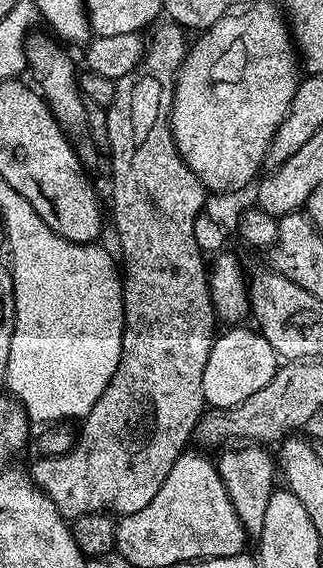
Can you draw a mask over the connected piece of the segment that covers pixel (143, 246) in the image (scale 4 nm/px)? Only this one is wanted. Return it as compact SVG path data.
M170 19L156 24L154 28L150 30L150 33L151 41L149 37L149 44L146 46L143 56L139 59L139 65L133 71L129 71L129 75L125 75L123 78L121 78L121 80L115 82L115 98L113 99L113 103L111 105L106 106L107 122L109 123L109 156L111 156L111 173L113 176L115 176L115 233L117 236L119 236L119 249L121 252L123 252L123 261L121 257L121 276L123 278L123 338L121 339L121 359L117 363L117 371L113 375L113 379L109 379L109 387L105 387L105 391L101 395L101 399L97 399L97 403L93 403L93 411L89 411L89 415L82 418L81 425L83 425L83 434L81 434L80 437L78 434L77 444L72 446L70 452L62 453L56 457L48 457L46 455L40 456L38 458L40 461L37 462L36 465L32 467L32 469L29 469L29 476L31 480L34 481L35 484L38 485L39 488L47 494L47 497L55 506L57 506L59 509L59 514L61 514L64 519L74 519L76 517L87 516L90 513L105 513L108 511L115 515L126 515L128 513L136 513L137 511L141 511L141 507L149 507L149 503L153 503L153 495L157 495L157 491L161 491L161 483L165 483L165 479L169 479L169 471L173 471L173 463L177 463L177 459L188 448L189 442L192 440L193 434L195 432L195 425L205 412L205 393L202 390L202 372L205 371L206 360L209 359L209 353L213 340L213 332L211 333L211 328L213 328L214 325L217 325L217 318L215 315L215 308L211 302L209 265L208 262L203 262L206 261L205 255L197 247L197 239L193 239L193 223L204 212L203 204L206 203L207 197L209 198L209 191L206 189L206 187L204 187L201 179L199 179L197 175L195 175L193 171L189 169L185 163L185 159L183 159L177 151L177 147L175 146L175 139L173 137L173 131L171 130L171 108L173 107L173 99L175 98L175 78L178 77L179 68L181 68L183 65L183 60L187 57L189 41L186 41L186 39L183 38L183 36L185 36L185 30L183 26L175 24L175 22Z

